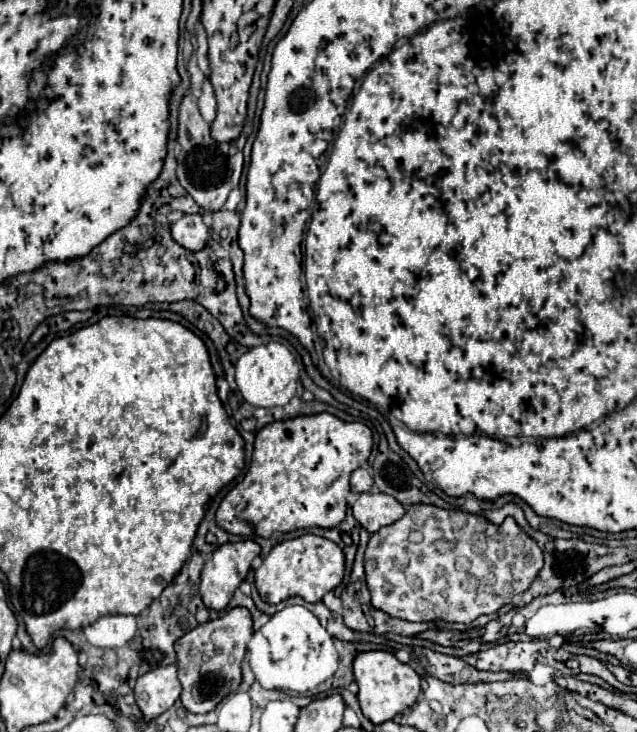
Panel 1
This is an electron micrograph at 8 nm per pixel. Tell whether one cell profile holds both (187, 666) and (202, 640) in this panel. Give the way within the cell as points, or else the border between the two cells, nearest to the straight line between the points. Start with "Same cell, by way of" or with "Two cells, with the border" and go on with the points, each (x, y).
Same cell, by way of (197, 653)

